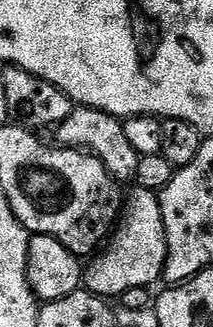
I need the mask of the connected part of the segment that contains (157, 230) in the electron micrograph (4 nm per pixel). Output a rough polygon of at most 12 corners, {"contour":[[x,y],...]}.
{"contour":[[125,194],[85,292],[121,298],[164,271],[159,194]]}

